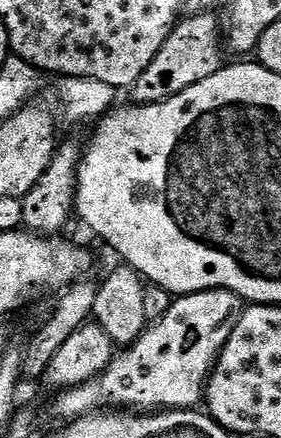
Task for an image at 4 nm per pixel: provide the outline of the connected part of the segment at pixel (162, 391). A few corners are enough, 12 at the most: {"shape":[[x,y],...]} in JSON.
{"shape":[[230,290],[175,297],[63,419],[201,407],[244,309]]}

